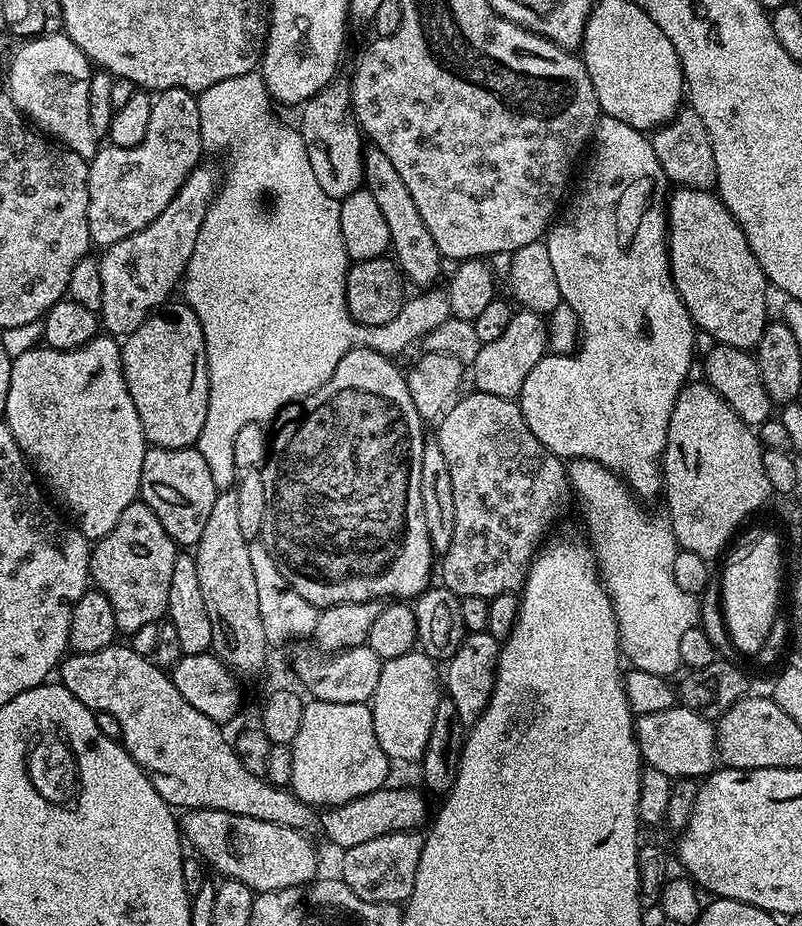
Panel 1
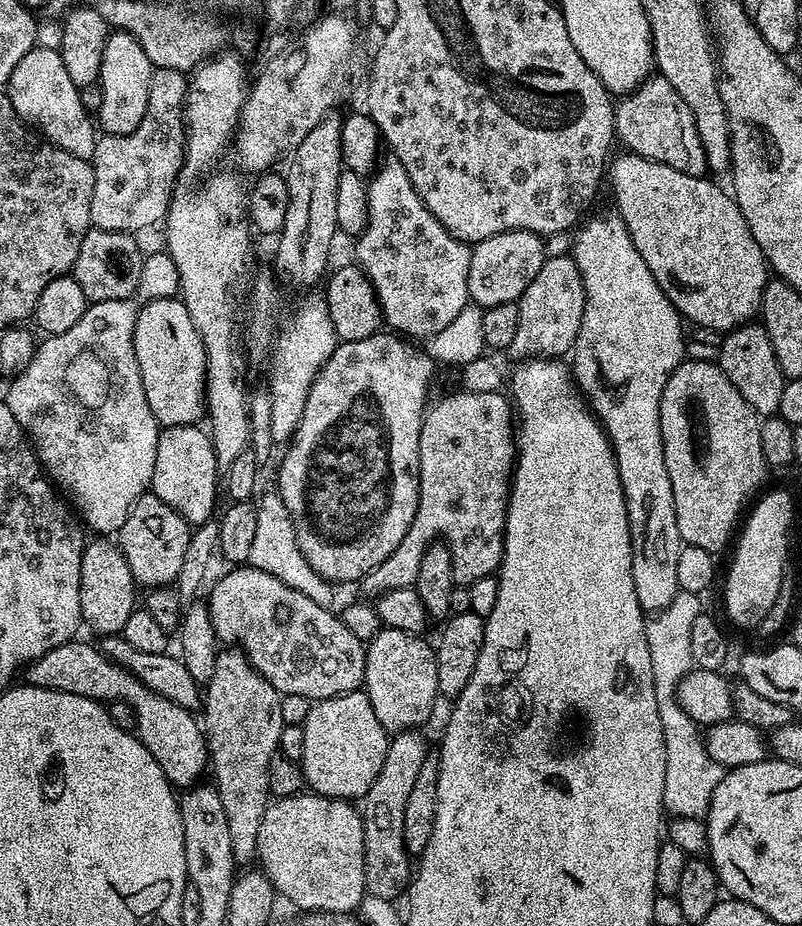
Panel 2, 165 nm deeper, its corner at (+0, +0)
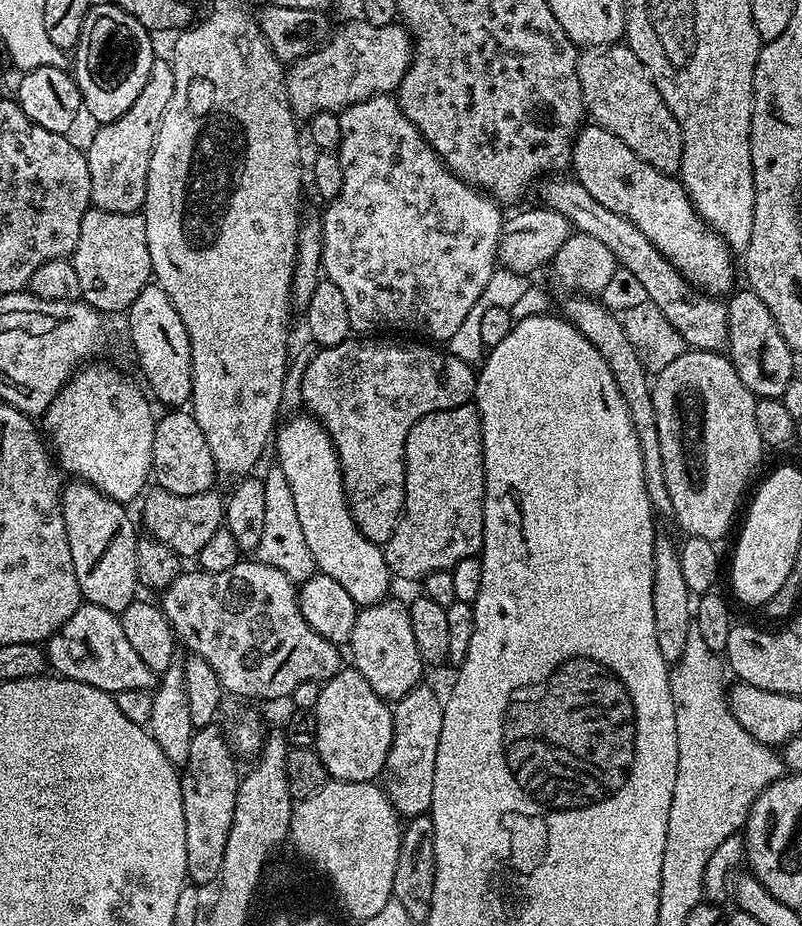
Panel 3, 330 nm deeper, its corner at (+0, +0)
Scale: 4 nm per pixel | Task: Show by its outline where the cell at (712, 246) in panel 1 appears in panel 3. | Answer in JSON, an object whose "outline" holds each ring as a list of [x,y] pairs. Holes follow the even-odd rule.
{"outline":[[[593,123],[576,133],[570,168],[576,171],[574,179],[586,186],[590,198],[598,198],[606,210],[614,210],[614,214],[622,214],[622,218],[634,222],[693,286],[712,296],[722,296],[733,289],[736,272],[738,276],[737,265],[736,268],[732,265],[733,253],[698,215],[675,175],[659,172],[638,158],[622,138]]]}

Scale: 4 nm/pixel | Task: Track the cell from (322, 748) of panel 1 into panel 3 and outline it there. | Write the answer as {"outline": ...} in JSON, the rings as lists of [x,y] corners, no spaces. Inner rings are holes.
{"outline":[[[341,667],[340,671],[321,683],[318,702],[314,711],[318,718],[318,734],[314,747],[322,758],[329,777],[346,782],[375,781],[383,773],[386,754],[390,750],[392,708],[381,696],[374,694],[370,682],[366,682],[366,678],[362,678],[362,674],[357,672],[355,667]]]}

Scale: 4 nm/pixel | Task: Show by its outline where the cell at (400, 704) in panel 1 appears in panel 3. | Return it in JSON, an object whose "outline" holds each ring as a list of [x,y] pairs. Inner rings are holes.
{"outline":[[[385,598],[379,604],[361,607],[356,613],[350,641],[351,663],[362,674],[362,678],[370,682],[374,694],[381,696],[386,702],[403,698],[411,688],[421,683],[420,675],[426,671],[424,659],[418,654],[418,645],[414,643],[408,604],[392,599]]]}

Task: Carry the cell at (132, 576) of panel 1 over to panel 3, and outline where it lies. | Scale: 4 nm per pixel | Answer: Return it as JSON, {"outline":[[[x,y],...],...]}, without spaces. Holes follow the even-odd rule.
{"outline":[[[159,486],[149,487],[142,496],[142,501],[144,500],[144,524],[142,520],[143,531],[145,528],[145,530],[148,531],[145,533],[147,533],[147,535],[151,537],[151,539],[161,540],[163,544],[174,549],[175,552],[178,553],[179,556],[181,556],[181,558],[195,558],[196,555],[202,550],[202,546],[206,546],[206,541],[208,541],[208,539],[210,539],[210,537],[214,535],[214,530],[218,530],[224,524],[224,506],[226,500],[223,495],[219,496],[218,492],[219,491],[213,490],[211,492],[203,492],[202,494],[170,494],[170,490],[166,490],[165,488]]]}

